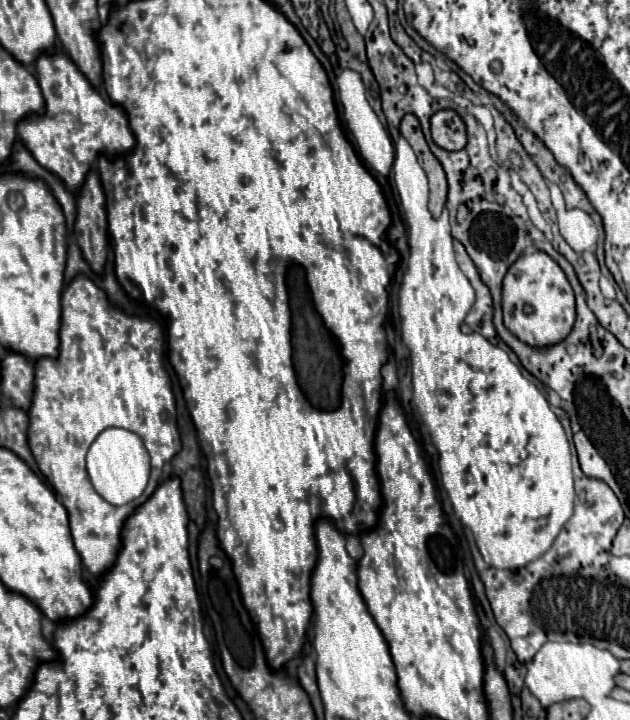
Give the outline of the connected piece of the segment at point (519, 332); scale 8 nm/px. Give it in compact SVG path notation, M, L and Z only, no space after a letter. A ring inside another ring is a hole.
M528 251L520 255L508 269L502 285L504 325L524 343L532 347L550 347L562 341L576 321L574 291L560 265L544 251ZM524 305L532 305L534 313L526 315Z

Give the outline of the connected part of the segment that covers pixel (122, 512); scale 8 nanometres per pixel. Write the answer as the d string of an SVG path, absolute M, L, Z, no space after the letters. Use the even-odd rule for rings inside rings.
M76 277L72 285L68 285L62 293L62 333L60 333L60 355L58 359L40 359L36 363L36 379L34 379L34 399L28 411L30 425L28 441L32 445L32 455L54 487L58 501L68 509L70 515L70 531L76 545L76 551L82 557L86 571L100 579L106 571L110 571L116 563L116 557L122 549L122 529L126 519L150 499L156 487L162 481L162 469L172 457L182 449L180 433L176 427L176 401L170 387L170 377L162 367L162 353L164 353L164 335L156 321L128 317L120 309L116 309L106 293L98 289L90 279ZM108 427L122 427L128 429L144 441L150 459L152 459L152 475L148 489L144 495L128 505L114 507L104 501L88 481L86 471L86 453L92 441Z

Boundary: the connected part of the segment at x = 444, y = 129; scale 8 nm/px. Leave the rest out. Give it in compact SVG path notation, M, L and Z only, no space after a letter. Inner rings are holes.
M442 109L430 119L432 139L446 151L460 151L468 143L468 133L462 117L454 109Z

